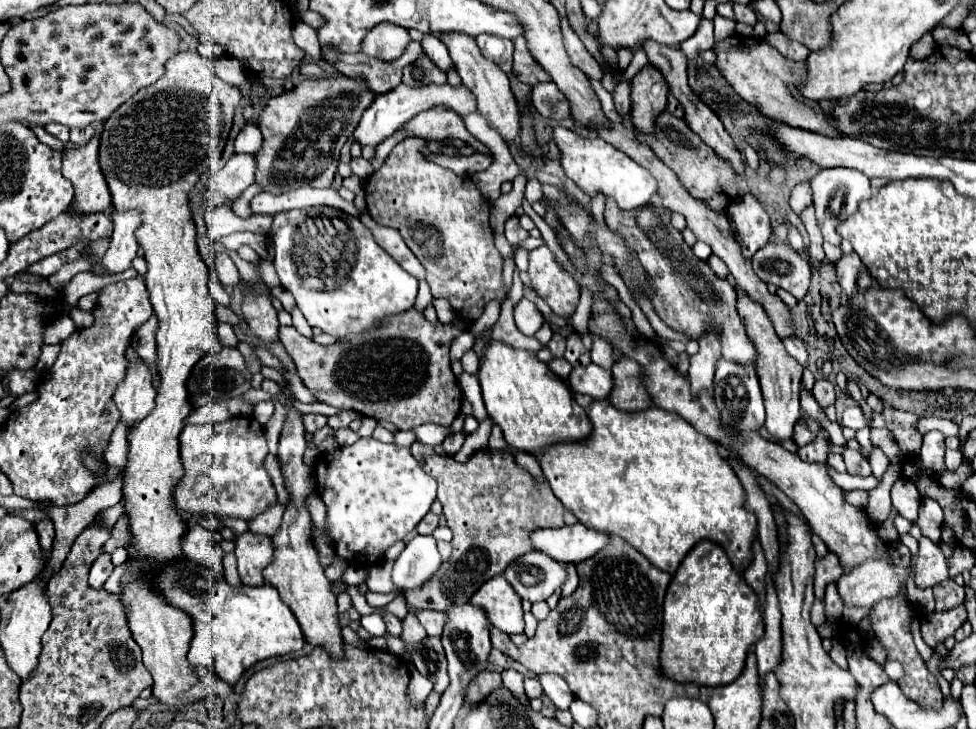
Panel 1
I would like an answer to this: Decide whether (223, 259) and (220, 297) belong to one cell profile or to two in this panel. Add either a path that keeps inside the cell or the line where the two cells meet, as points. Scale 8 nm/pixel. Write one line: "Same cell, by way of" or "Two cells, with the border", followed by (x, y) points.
Two cells, with the border (214, 261), (217, 267), (217, 270), (215, 270), (215, 272), (217, 272), (218, 281), (227, 289)

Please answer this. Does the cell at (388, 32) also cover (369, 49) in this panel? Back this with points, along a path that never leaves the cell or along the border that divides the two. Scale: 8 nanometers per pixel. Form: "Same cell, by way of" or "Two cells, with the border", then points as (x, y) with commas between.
Same cell, by way of (378, 39)

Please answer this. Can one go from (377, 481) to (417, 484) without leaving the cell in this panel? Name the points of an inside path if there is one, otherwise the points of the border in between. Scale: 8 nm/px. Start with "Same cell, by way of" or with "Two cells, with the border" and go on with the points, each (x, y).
Same cell, by way of (404, 488)

